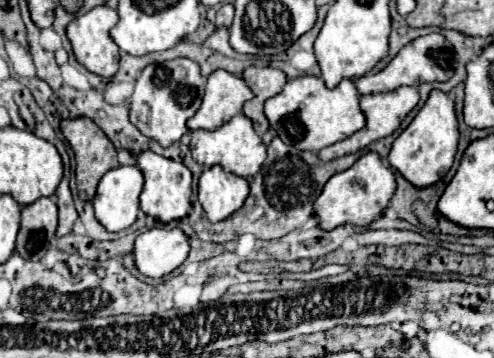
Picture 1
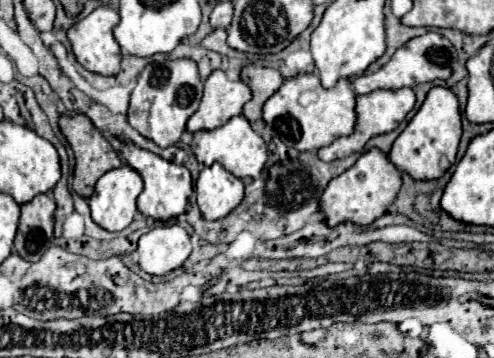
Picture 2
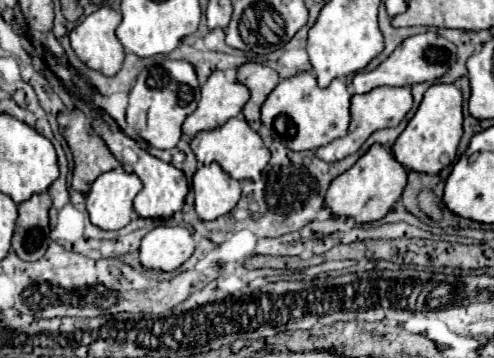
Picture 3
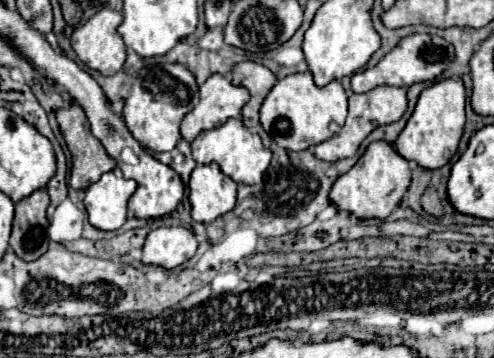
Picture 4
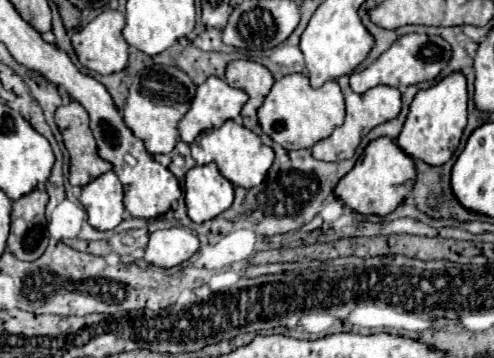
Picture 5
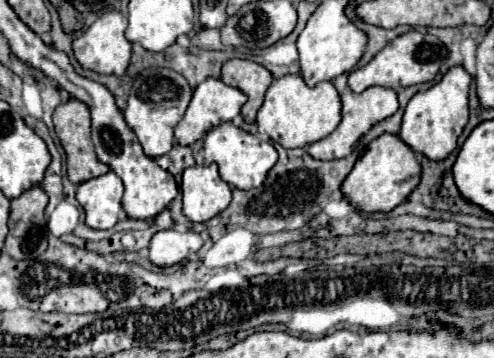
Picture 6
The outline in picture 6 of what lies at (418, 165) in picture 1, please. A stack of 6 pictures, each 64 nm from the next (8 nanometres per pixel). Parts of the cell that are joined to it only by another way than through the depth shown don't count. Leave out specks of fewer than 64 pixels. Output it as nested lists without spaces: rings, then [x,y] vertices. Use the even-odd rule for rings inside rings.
[[[464,66],[450,68],[444,78],[428,88],[426,92],[418,92],[412,96],[412,100],[406,106],[404,118],[402,118],[402,130],[400,138],[416,152],[424,154],[430,160],[444,160],[458,142],[458,136],[462,134],[466,122],[468,122],[468,92],[470,92],[472,76],[466,72]]]

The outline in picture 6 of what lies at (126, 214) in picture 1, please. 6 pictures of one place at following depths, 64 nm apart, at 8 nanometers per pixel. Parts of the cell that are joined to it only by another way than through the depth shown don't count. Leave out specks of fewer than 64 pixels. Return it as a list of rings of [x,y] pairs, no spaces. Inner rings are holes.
[[[112,170],[98,178],[82,182],[76,190],[76,200],[84,208],[86,226],[98,230],[114,228],[118,222],[118,212],[122,210],[122,194],[124,184]]]

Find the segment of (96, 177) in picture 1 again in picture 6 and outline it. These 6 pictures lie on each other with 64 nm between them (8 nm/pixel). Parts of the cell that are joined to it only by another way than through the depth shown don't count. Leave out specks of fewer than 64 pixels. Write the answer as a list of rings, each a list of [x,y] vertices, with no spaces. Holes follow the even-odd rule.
[[[70,98],[66,104],[60,104],[54,110],[54,128],[56,128],[56,136],[60,138],[62,148],[66,150],[66,166],[68,166],[68,178],[74,184],[86,182],[90,178],[96,178],[100,174],[106,174],[110,168],[106,164],[102,164],[96,158],[96,152],[92,148],[92,140],[90,140],[90,112],[88,106],[80,100]]]

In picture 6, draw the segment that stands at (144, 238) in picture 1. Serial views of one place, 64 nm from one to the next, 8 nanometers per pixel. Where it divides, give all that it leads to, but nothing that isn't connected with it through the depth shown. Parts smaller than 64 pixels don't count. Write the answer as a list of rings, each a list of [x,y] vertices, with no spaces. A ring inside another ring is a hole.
[[[160,230],[154,234],[148,258],[156,266],[174,266],[202,248],[204,240],[194,230]]]

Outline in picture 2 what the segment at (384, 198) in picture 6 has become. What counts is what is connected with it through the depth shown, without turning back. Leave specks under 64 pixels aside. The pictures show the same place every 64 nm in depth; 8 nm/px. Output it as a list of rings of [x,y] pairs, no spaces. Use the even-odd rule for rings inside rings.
[[[372,148],[364,152],[350,170],[330,180],[328,188],[320,198],[320,210],[326,214],[328,226],[336,226],[348,220],[358,226],[368,226],[376,218],[386,214],[388,206],[396,200],[400,186],[402,186],[400,170],[388,160],[388,154],[380,152],[378,148]]]

